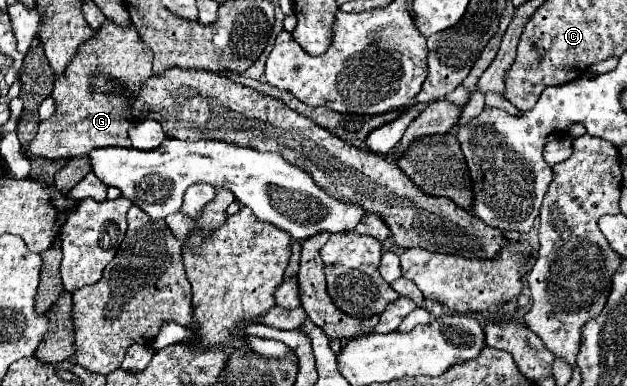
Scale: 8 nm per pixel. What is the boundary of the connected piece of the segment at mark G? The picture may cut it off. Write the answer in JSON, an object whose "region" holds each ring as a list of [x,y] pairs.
{"region":[[[105,20],[97,36],[77,48],[65,72],[55,76],[55,86],[51,92],[55,112],[49,120],[39,122],[39,132],[29,144],[29,152],[43,158],[75,158],[105,146],[131,148],[127,128],[131,124],[129,106],[133,96],[123,98],[119,94],[99,94],[89,86],[89,78],[97,70],[107,78],[125,84],[129,90],[139,90],[141,84],[153,74],[151,62],[153,54],[143,44],[133,24],[121,26],[113,20]]]}

